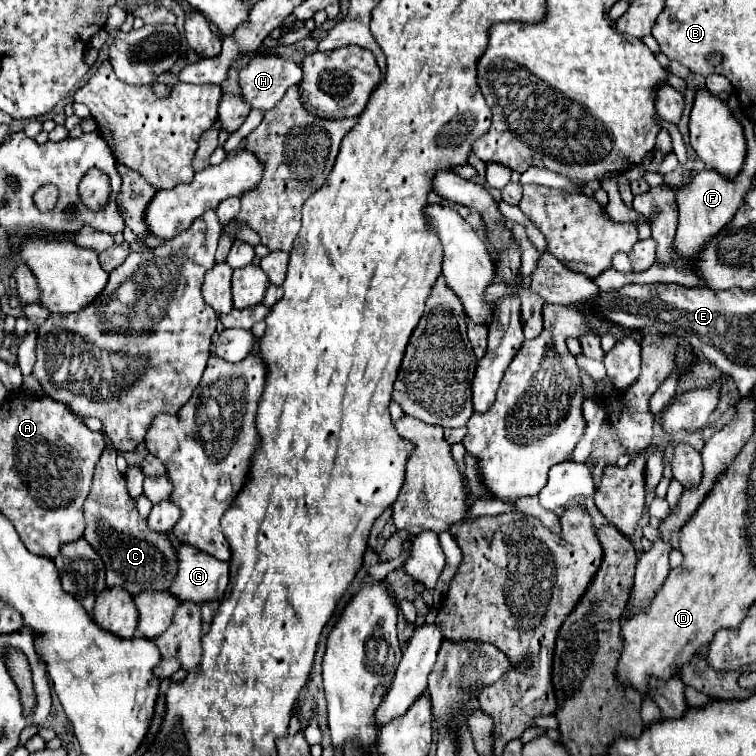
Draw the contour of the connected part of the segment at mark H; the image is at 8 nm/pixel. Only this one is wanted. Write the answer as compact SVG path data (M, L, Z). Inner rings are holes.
M271 54L250 59L246 69L240 73L244 99L260 111L272 109L282 99L286 89L300 83L301 79L302 69L298 63Z

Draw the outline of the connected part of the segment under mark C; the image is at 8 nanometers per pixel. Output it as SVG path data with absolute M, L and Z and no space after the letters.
M106 445L96 465L92 491L88 493L84 503L84 539L102 557L108 587L120 585L130 595L136 595L146 589L166 591L176 575L176 549L164 533L150 531L146 519L138 515L136 503L130 499L126 491L124 475L120 475L116 469L116 457L116 449L112 445Z

